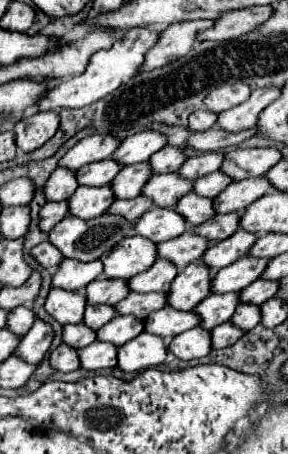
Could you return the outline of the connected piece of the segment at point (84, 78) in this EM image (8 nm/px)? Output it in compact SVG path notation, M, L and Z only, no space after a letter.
M138 26L128 30L122 40L114 42L112 48L108 50L98 50L90 56L90 62L86 66L86 70L78 76L68 76L64 78L56 88L52 88L52 92L48 92L48 96L44 96L44 100L40 100L38 110L52 110L56 106L62 108L78 108L82 104L92 104L96 100L100 100L102 96L114 92L116 88L124 86L132 76L136 76L140 72L140 66L144 64L144 56L146 52L158 42L160 32L148 28L148 26Z

